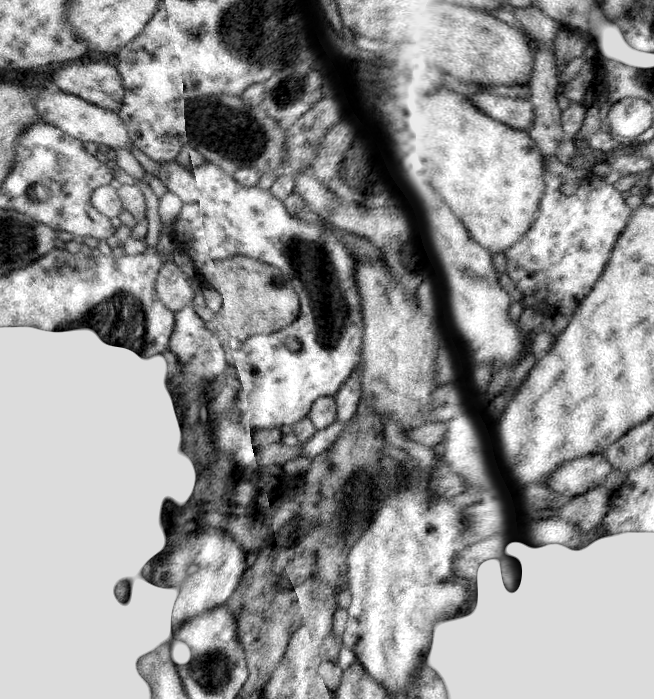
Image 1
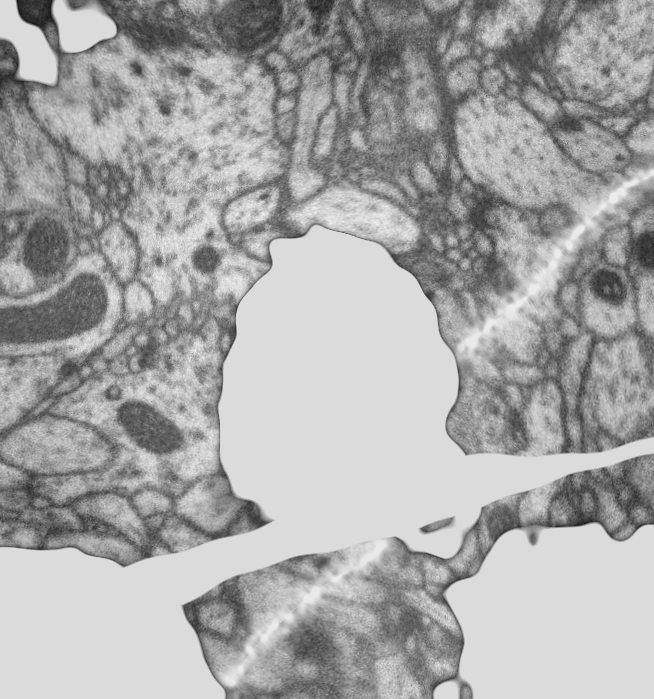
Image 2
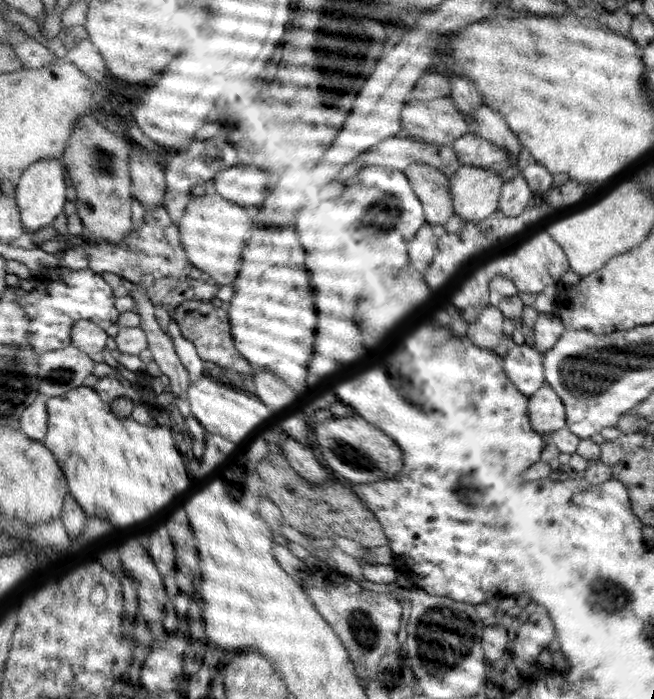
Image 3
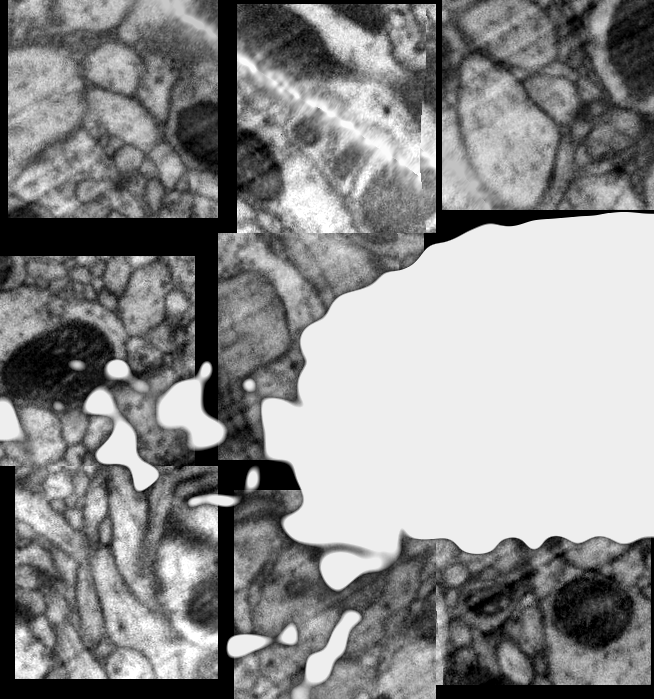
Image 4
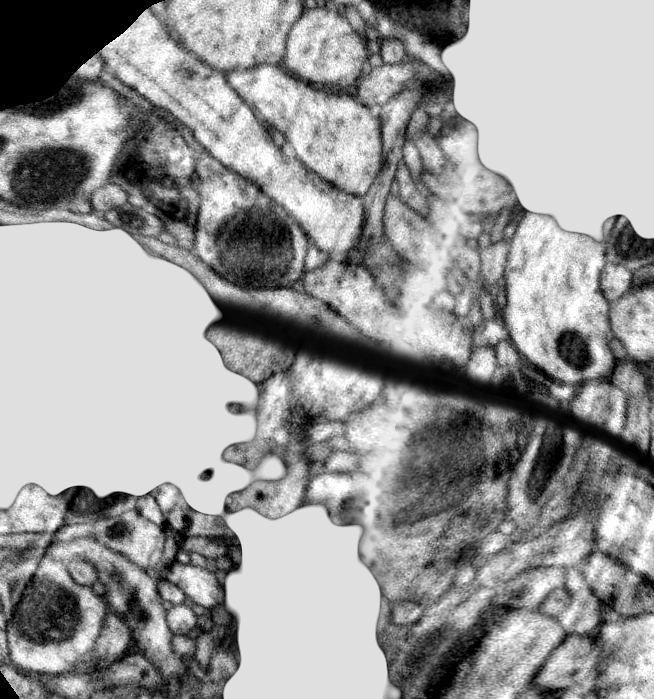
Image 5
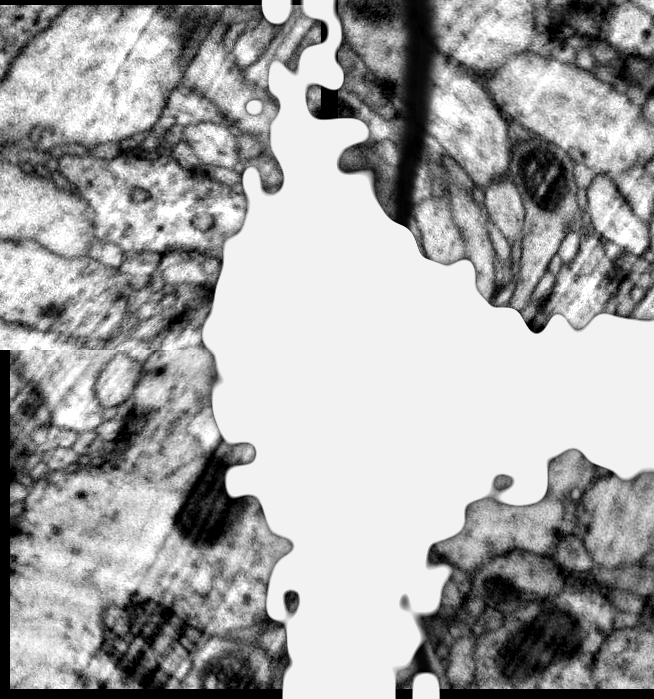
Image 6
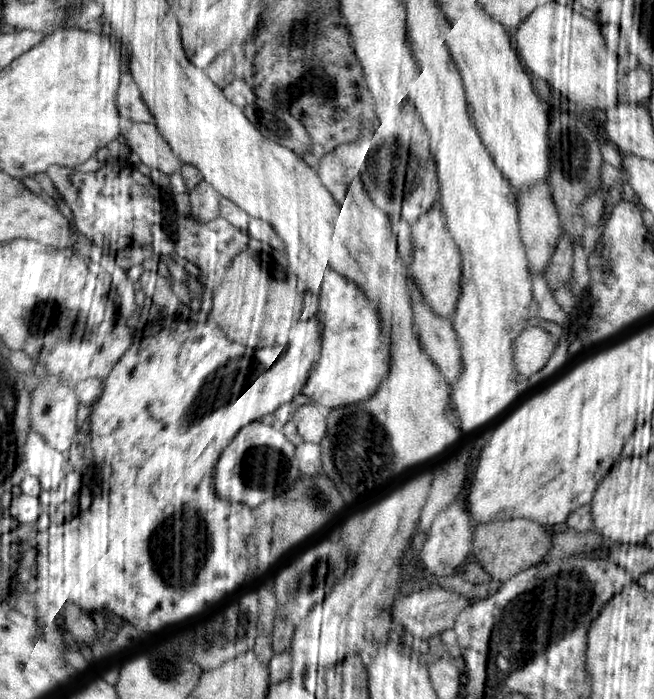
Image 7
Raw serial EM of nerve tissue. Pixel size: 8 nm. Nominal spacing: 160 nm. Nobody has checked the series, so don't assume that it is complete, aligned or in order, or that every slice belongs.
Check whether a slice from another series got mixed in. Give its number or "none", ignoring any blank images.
none

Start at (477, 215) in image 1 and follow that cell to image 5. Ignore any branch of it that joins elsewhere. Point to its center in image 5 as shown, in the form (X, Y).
(345, 140)

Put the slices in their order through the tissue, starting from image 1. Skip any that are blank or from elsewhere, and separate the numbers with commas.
1, 4, 5, 7, 6, 3, 2

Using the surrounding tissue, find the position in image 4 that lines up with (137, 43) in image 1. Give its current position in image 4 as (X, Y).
(142, 12)

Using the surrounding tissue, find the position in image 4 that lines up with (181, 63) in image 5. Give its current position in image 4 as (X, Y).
(414, 13)

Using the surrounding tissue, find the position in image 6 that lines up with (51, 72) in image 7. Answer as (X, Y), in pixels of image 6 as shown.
(64, 47)

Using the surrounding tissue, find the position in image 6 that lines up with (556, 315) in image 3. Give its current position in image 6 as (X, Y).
(108, 300)

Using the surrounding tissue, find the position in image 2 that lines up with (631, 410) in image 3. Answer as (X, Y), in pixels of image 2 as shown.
(44, 261)

